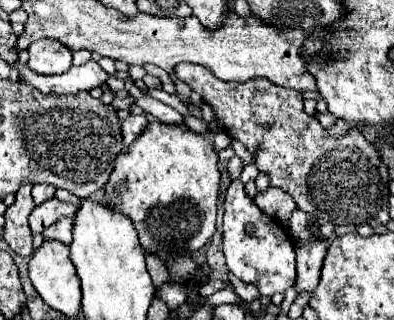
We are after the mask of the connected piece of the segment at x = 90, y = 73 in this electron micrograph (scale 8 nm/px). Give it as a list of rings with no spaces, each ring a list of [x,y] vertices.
[[[89,60],[83,66],[73,66],[69,72],[63,72],[59,76],[43,76],[27,68],[25,64],[19,66],[19,78],[43,94],[73,94],[81,90],[91,90],[107,82],[107,72],[93,60]]]

